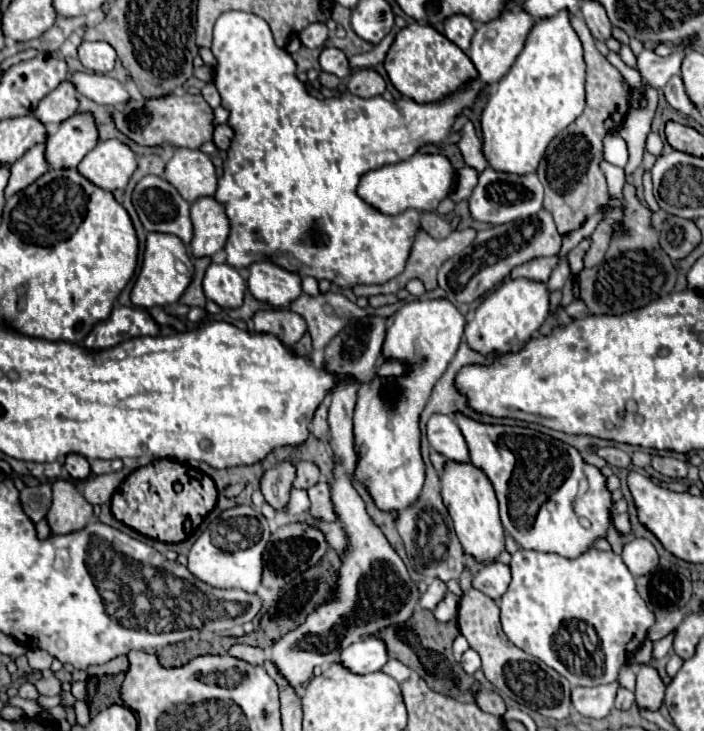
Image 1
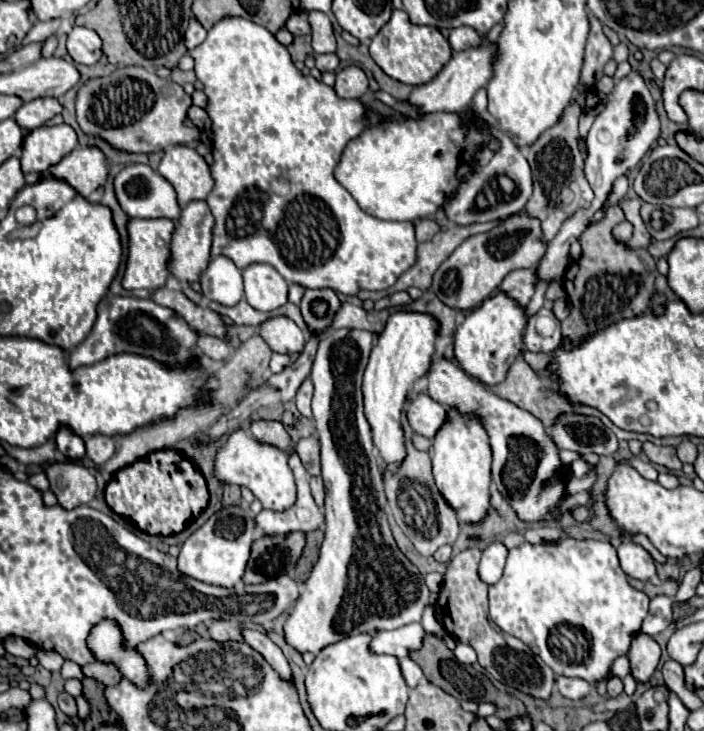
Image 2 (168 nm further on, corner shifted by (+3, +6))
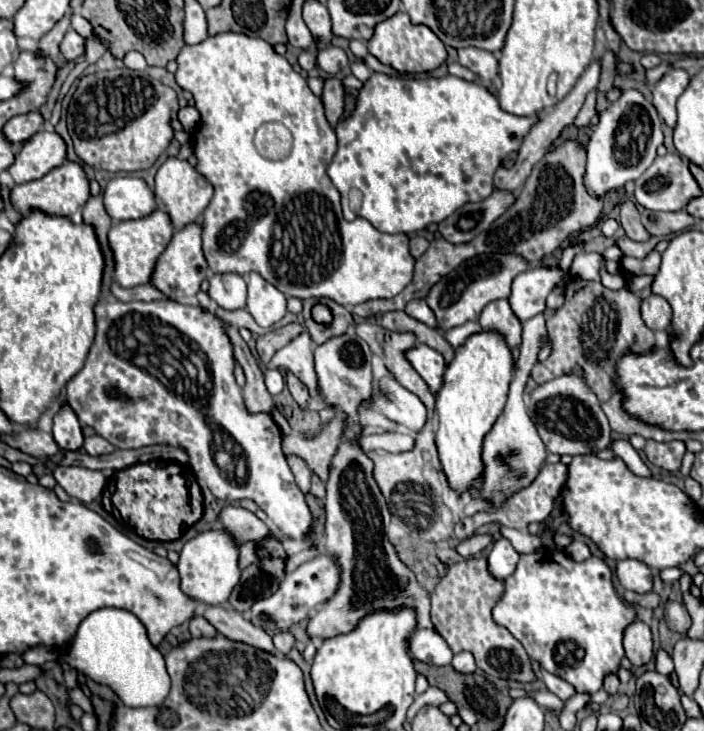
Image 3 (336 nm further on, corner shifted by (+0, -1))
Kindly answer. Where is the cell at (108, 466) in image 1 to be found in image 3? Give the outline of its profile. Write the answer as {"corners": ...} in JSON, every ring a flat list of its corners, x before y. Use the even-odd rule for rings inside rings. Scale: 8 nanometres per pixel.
{"corners":[[95,435,95,437,87,437,85,443,83,443,83,447,85,447,85,451,87,451,91,457,109,455,109,453,115,451,115,447,113,447,109,441,105,441,103,437,99,437,99,435]]}

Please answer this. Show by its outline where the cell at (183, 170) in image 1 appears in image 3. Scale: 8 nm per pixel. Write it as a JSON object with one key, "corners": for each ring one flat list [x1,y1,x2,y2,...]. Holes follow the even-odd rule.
{"corners":[[169,157,159,167,159,171,155,175,155,197,167,207,167,213,173,221,173,227,181,229,187,223,193,223,193,221,201,219,205,207,209,205,209,201,213,197,213,187,203,175,199,175,199,171,195,171,195,167,189,161]]}

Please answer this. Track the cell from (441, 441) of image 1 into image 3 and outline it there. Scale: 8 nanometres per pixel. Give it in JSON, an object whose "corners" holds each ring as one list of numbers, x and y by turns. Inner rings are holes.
{"corners":[[383,377,379,381,379,393,373,401,363,403,369,409,377,409,395,423,405,425,409,431,419,433,427,423,427,407,423,401,401,387,393,377]]}

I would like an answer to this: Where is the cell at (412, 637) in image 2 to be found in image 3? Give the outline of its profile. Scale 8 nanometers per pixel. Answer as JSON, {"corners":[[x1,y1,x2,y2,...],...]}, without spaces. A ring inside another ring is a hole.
{"corners":[[415,629,409,639,409,655,433,665,449,665,453,659,453,651,435,629]]}

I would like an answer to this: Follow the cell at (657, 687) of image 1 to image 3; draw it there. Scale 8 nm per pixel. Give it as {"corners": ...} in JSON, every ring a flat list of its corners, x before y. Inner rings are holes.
{"corners":[[635,621,625,629,625,637,623,637,623,647,625,647,625,655,627,659,635,665,647,665,653,659,653,639,651,639,651,629,641,623]]}

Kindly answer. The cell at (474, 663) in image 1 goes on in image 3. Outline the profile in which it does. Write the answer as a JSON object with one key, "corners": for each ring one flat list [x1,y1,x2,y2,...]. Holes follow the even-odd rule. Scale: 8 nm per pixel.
{"corners":[[457,653,453,657,453,663,451,663,459,673,475,673,477,665,475,665,475,659,471,653]]}

